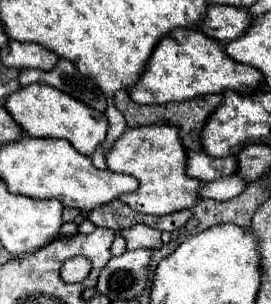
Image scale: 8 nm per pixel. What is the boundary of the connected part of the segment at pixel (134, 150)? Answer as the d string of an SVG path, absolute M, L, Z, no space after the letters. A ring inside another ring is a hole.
M150 125L138 129L126 129L106 153L108 169L114 173L126 173L138 179L138 191L122 195L122 201L138 213L146 215L170 215L182 209L190 209L198 203L198 189L202 181L184 173L186 149L178 137L178 129L170 125Z

